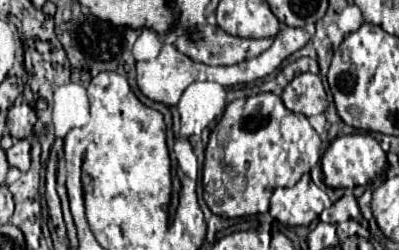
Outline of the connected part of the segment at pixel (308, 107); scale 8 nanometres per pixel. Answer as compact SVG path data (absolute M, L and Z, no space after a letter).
M295 75L281 97L285 97L285 107L289 111L301 113L305 117L319 115L325 111L325 89L319 75Z

